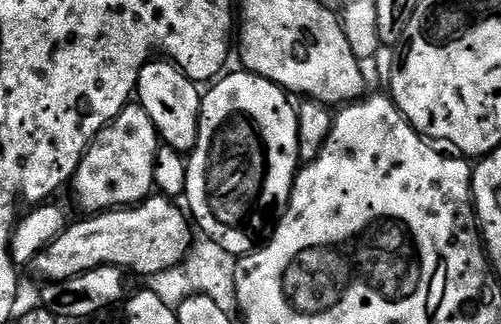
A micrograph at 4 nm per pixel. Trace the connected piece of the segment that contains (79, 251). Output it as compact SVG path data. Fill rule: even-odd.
M149 195L135 207L109 209L106 213L85 216L85 221L73 220L54 243L35 257L31 272L36 272L41 282L51 283L69 281L103 265L113 265L129 274L145 275L174 268L187 258L194 244L189 214L176 204L171 197Z

